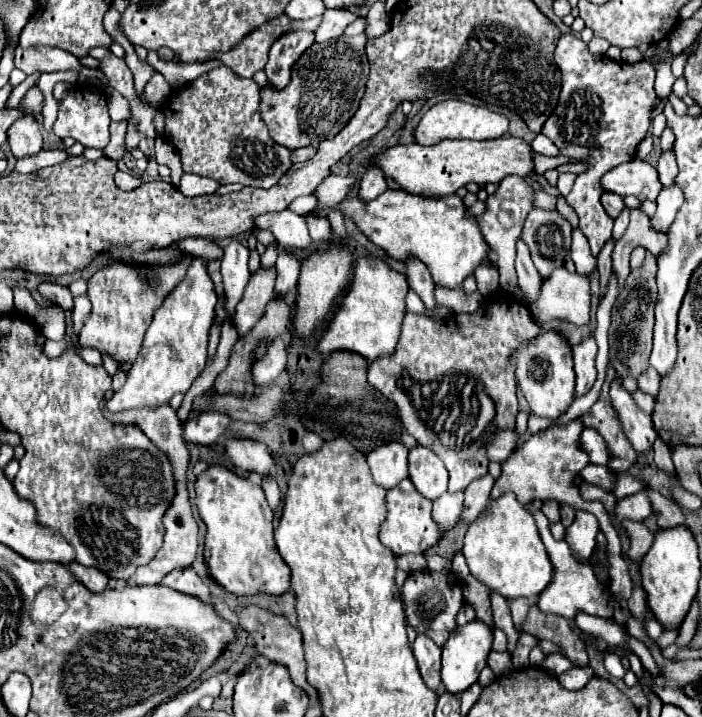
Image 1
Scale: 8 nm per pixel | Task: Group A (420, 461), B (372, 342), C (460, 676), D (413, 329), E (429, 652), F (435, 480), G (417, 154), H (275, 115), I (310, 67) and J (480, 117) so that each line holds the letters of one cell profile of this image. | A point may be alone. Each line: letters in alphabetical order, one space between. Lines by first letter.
A F
B
C
D
E
G
H I
J

